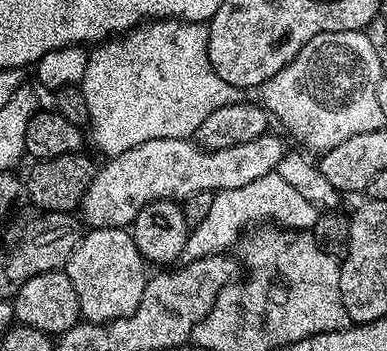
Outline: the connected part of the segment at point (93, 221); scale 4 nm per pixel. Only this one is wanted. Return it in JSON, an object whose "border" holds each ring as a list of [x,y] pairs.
{"border":[[[266,133],[255,137],[255,141],[218,151],[199,149],[196,142],[189,139],[143,141],[143,145],[135,145],[112,156],[106,162],[109,164],[94,174],[87,193],[81,199],[80,214],[90,228],[128,228],[135,221],[139,209],[156,199],[180,201],[200,191],[216,193],[239,189],[239,185],[247,185],[276,172],[279,161],[285,156],[287,144],[273,134]]]}

